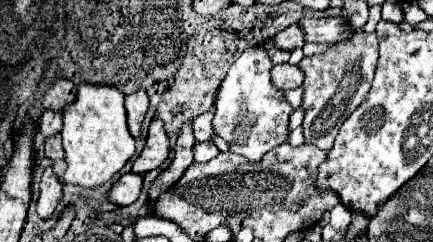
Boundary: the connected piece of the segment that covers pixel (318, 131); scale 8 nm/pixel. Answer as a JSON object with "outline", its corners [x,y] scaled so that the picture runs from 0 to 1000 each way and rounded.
{"outline":[[[822,136],[790,186],[771,186],[739,227],[697,244],[693,285],[707,302],[702,409],[697,409],[697,434],[707,450],[707,483],[697,508],[707,591],[721,591],[744,624],[767,616],[785,517],[841,417],[845,384],[855,376],[868,252],[873,252],[868,136]]]}

